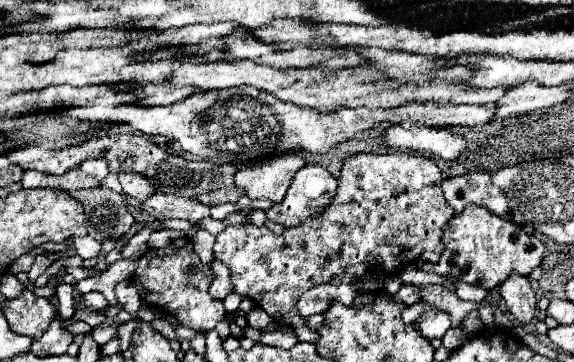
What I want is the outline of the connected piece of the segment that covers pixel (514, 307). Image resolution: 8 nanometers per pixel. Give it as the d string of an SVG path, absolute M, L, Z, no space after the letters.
M513 272L501 286L499 286L499 294L503 296L509 312L521 320L523 324L529 324L535 316L535 290L529 282L529 278L523 278L521 274Z

